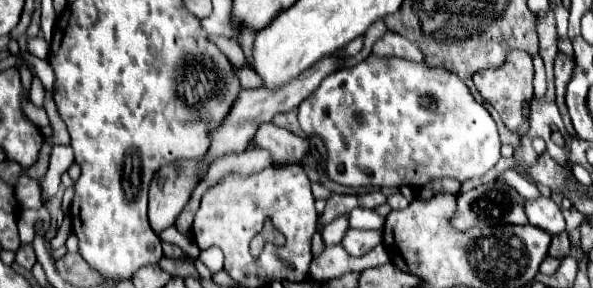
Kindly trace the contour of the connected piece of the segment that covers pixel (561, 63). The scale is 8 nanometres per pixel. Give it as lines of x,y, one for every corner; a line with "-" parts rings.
559,51
557,59
554,61
554,84
555,91
557,91
557,107
559,107
559,113
561,113
561,117
563,117
563,123
565,123
567,131
569,131
569,135
575,135
575,129
573,129
571,119
569,119
569,113
567,113
565,89
567,89
567,83
571,81
573,69
575,69
575,61
573,61
571,57
567,57
565,53

